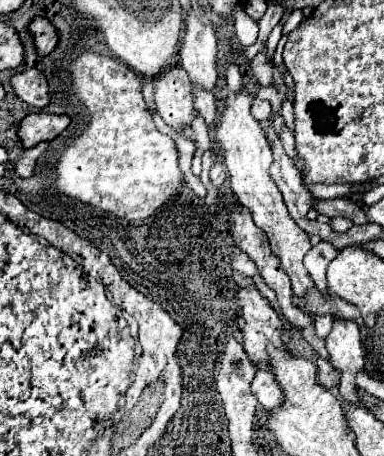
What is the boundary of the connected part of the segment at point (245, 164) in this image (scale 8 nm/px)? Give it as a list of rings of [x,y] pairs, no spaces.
[[[242,87],[242,91],[236,93],[234,99],[226,101],[224,113],[218,117],[216,121],[216,129],[214,129],[214,139],[218,149],[224,155],[224,165],[228,167],[230,173],[230,183],[232,183],[232,191],[236,195],[236,199],[250,209],[254,223],[266,233],[272,253],[278,257],[282,269],[288,273],[290,281],[292,281],[292,291],[296,295],[306,295],[306,303],[310,303],[310,309],[316,315],[332,315],[338,319],[354,319],[360,327],[362,327],[362,315],[358,315],[358,309],[350,303],[346,303],[344,299],[338,299],[334,295],[330,297],[322,297],[316,289],[314,283],[310,279],[310,275],[304,269],[304,253],[310,251],[310,239],[308,233],[304,233],[294,219],[290,217],[282,193],[278,191],[276,183],[272,181],[268,169],[272,165],[272,151],[268,147],[268,141],[264,137],[264,131],[260,127],[260,123],[250,115],[250,107],[252,107],[252,95],[246,91],[246,87]]]

